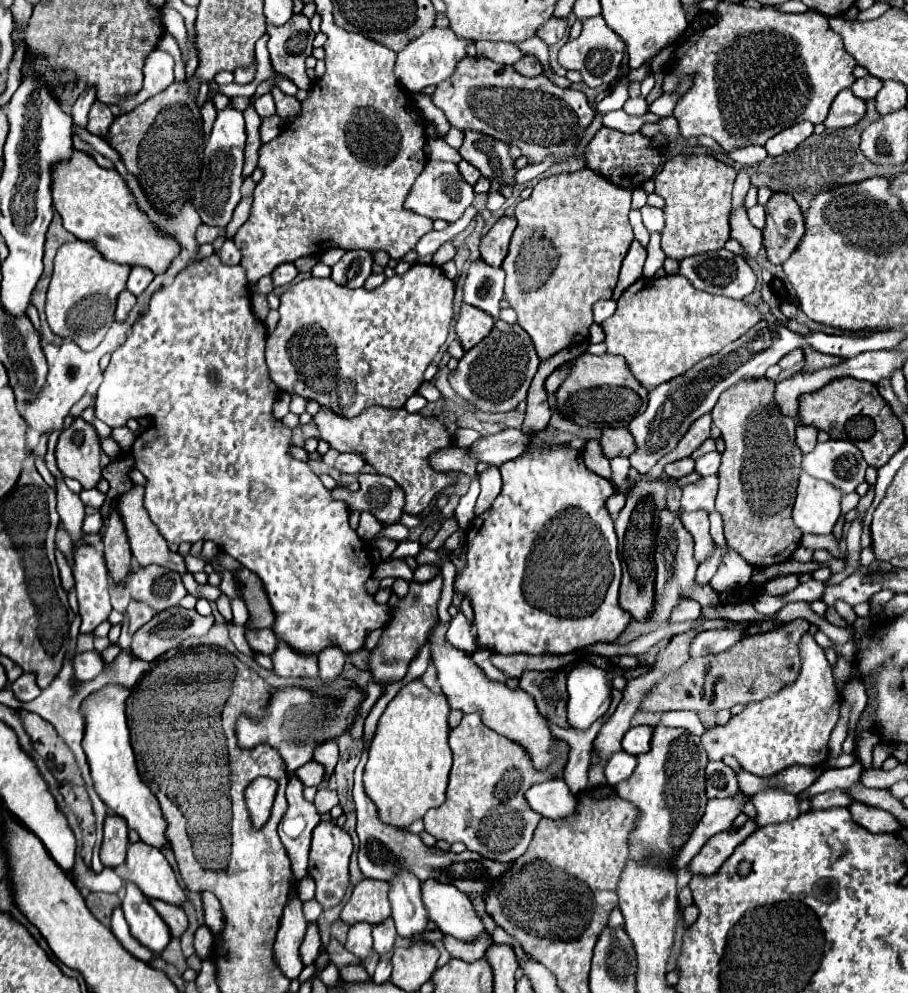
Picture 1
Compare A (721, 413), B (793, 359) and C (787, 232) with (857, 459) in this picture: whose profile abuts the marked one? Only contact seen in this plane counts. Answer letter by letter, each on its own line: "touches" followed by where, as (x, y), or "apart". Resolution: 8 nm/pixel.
A: touches (801, 462)
B: apart
C: apart

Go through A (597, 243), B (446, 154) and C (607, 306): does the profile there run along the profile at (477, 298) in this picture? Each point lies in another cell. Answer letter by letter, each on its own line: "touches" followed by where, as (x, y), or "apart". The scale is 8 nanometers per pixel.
A: touches (504, 280)
B: apart
C: apart

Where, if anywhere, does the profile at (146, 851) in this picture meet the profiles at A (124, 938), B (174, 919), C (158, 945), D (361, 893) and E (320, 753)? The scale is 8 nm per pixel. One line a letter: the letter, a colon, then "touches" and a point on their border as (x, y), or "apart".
A: apart
B: touches (164, 901)
C: touches (138, 888)
D: apart
E: apart

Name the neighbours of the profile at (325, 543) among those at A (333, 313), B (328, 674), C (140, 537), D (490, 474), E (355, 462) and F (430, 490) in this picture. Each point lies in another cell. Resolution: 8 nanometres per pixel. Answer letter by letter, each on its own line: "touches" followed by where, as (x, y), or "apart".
A: touches (267, 366)
B: touches (332, 645)
C: touches (150, 518)
D: apart
E: apart
F: apart

